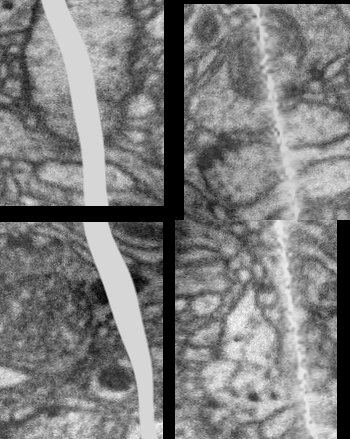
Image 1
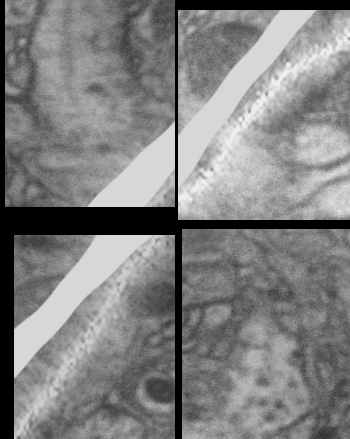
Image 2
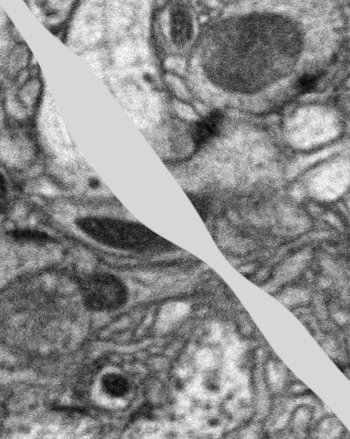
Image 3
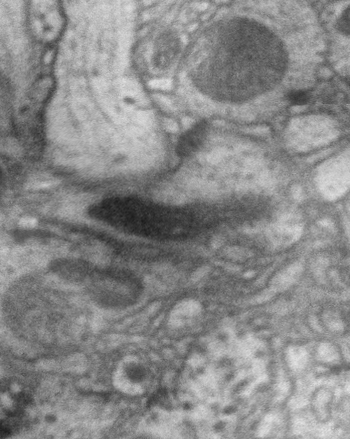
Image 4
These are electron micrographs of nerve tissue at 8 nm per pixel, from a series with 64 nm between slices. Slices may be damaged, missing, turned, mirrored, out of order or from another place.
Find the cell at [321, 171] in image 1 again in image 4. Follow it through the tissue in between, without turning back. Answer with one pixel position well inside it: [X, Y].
[333, 177]

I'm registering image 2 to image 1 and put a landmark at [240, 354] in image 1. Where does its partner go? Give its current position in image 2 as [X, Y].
[261, 363]

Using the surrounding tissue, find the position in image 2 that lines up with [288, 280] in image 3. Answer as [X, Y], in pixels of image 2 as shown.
[306, 299]

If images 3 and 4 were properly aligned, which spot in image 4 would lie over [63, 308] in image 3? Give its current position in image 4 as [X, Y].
[76, 305]

